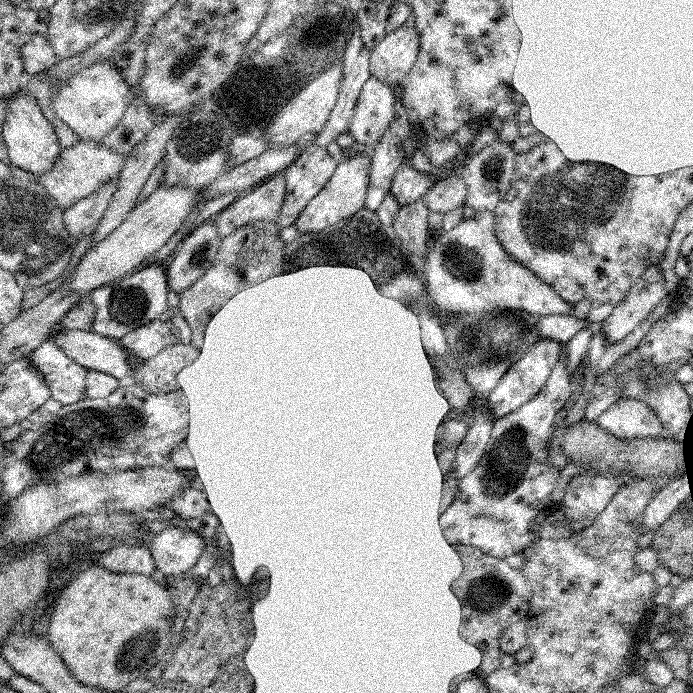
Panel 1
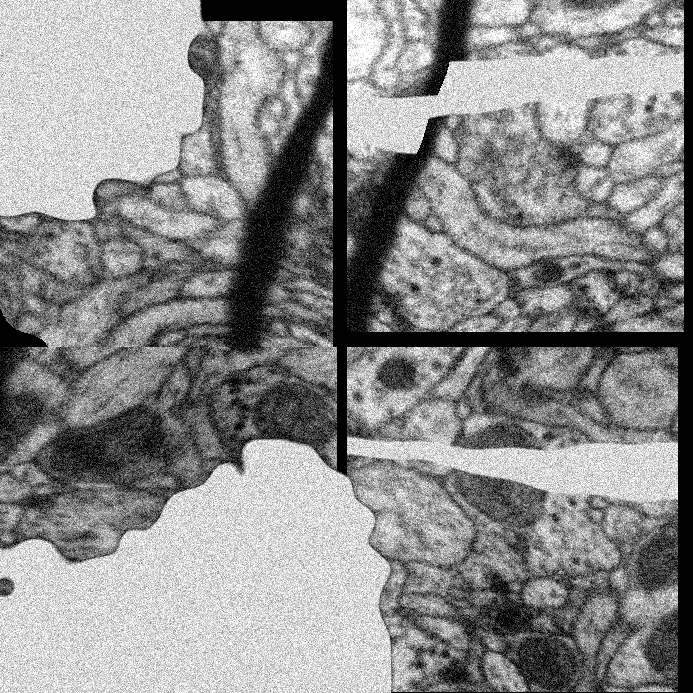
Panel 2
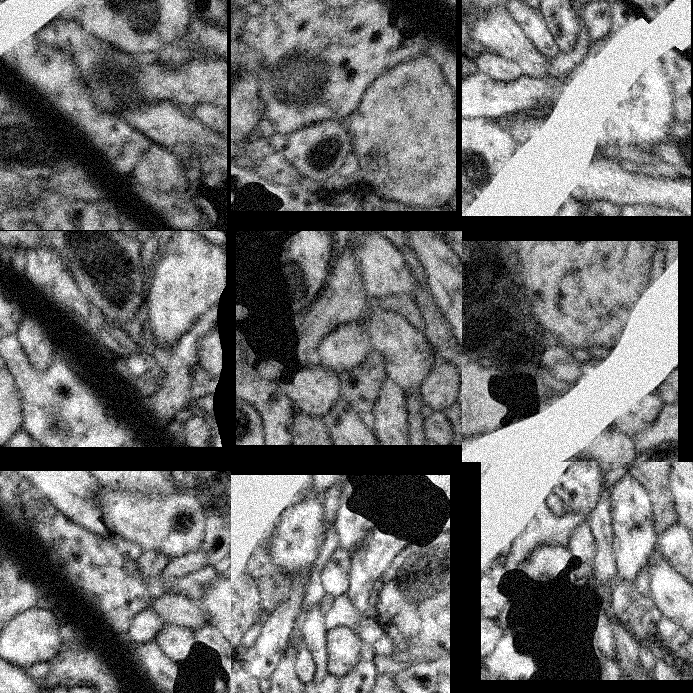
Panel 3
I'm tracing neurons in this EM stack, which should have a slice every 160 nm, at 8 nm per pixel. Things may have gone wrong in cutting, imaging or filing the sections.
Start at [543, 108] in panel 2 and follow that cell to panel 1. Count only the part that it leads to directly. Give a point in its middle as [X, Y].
[471, 270]

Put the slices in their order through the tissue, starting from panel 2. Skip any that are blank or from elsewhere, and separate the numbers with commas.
2, 3, 1

